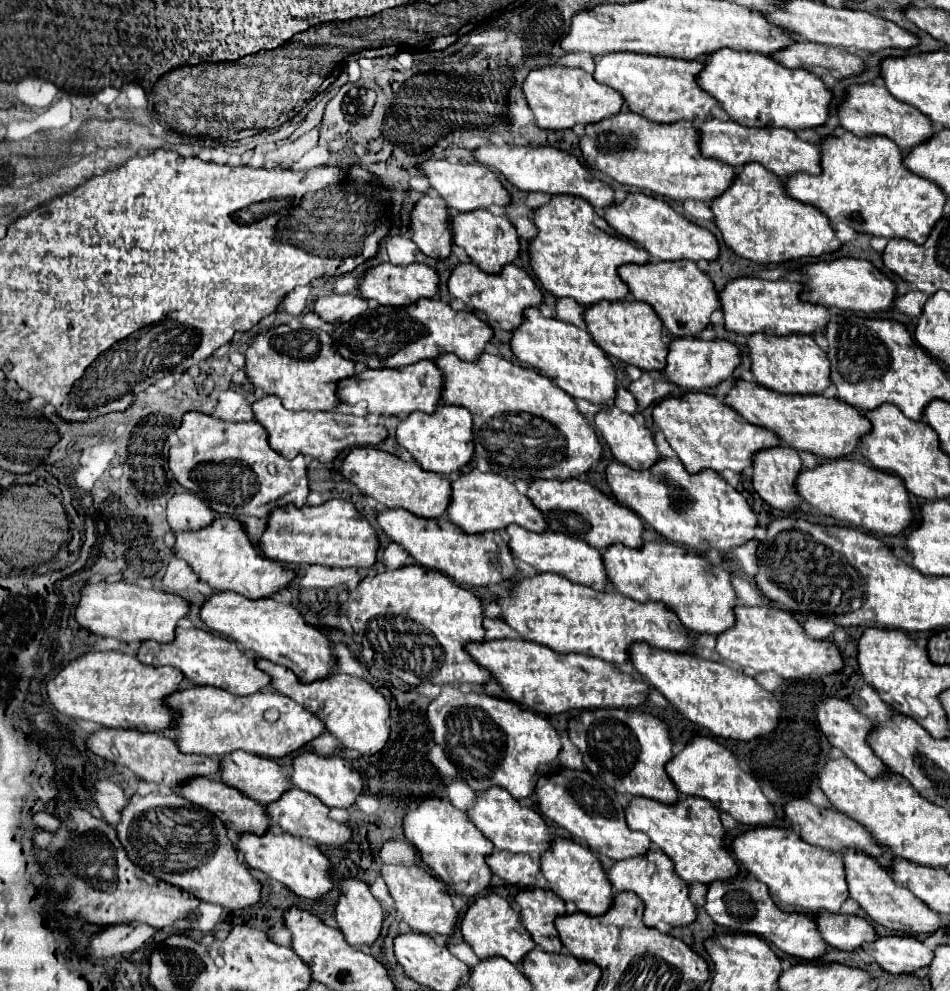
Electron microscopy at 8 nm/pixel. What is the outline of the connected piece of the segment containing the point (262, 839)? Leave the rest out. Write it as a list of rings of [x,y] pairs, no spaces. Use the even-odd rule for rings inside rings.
[[[266,830],[262,836],[244,832],[244,834],[240,834],[240,840],[236,842],[236,850],[242,852],[242,856],[250,868],[262,870],[266,876],[282,882],[294,894],[298,894],[302,898],[316,900],[332,888],[328,858],[314,844],[302,842],[300,838],[294,838],[286,832],[276,830],[276,834],[274,834],[272,830]]]

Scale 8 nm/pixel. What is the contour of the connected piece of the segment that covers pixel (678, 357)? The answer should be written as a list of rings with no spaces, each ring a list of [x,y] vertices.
[[[674,338],[668,346],[666,368],[660,372],[668,382],[684,390],[706,390],[718,386],[732,376],[734,368],[740,364],[738,348],[728,340],[694,340],[694,338]]]

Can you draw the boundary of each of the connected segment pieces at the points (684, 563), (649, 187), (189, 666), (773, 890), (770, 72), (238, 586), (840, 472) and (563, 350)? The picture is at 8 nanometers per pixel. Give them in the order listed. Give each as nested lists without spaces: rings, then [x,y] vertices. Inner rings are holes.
[[[644,542],[640,548],[626,548],[622,544],[608,546],[602,554],[608,582],[616,592],[636,602],[662,602],[674,610],[680,622],[694,632],[722,634],[734,624],[736,594],[730,584],[730,572],[724,566],[708,564],[702,554],[694,554],[684,546]]]
[[[618,112],[608,120],[588,124],[586,134],[580,138],[580,150],[588,168],[600,170],[620,184],[672,200],[710,202],[732,184],[736,174],[736,168],[700,156],[698,130],[692,122],[656,124],[634,112]]]
[[[176,628],[176,640],[170,644],[158,642],[140,642],[136,658],[148,666],[174,666],[184,674],[186,684],[198,686],[216,686],[236,696],[248,696],[268,686],[270,676],[254,666],[254,658],[240,652],[236,642],[214,636],[200,628]]]
[[[750,828],[732,840],[732,854],[750,874],[768,886],[772,900],[784,910],[796,910],[804,914],[816,914],[820,910],[840,912],[840,904],[848,896],[842,856],[804,842],[790,828]]]
[[[712,52],[698,74],[698,86],[726,110],[730,120],[750,128],[814,128],[826,122],[830,90],[808,70],[790,70],[756,52]]]
[[[220,516],[206,528],[190,532],[174,532],[174,536],[176,536],[174,556],[186,560],[190,568],[198,574],[200,582],[206,582],[214,590],[228,590],[254,600],[284,590],[294,578],[294,572],[284,570],[280,564],[268,560],[266,556],[260,554],[256,546],[250,544],[242,524],[236,518]]]
[[[840,458],[824,462],[812,470],[802,470],[796,478],[796,492],[818,512],[874,534],[900,534],[912,520],[908,492],[900,476],[876,470],[856,460]]]
[[[526,308],[522,324],[514,330],[510,340],[512,354],[526,366],[544,372],[558,388],[574,398],[584,398],[594,404],[612,404],[616,392],[616,372],[600,346],[590,340],[588,332],[558,320],[546,318],[540,308]]]

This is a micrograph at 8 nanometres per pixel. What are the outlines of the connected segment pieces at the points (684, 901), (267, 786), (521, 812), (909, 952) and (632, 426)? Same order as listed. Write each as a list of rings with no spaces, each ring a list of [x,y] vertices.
[[[652,850],[648,856],[636,856],[636,860],[616,860],[608,870],[608,878],[616,892],[632,890],[644,902],[646,926],[658,926],[662,922],[668,926],[686,926],[696,918],[696,908],[688,900],[686,882],[676,876],[672,860],[668,860],[668,856],[664,856],[660,850]]]
[[[242,750],[222,758],[220,778],[224,784],[244,792],[260,804],[274,802],[282,792],[292,788],[274,760]]]
[[[492,786],[492,788],[486,788],[484,792],[478,792],[474,800],[474,808],[468,810],[466,816],[494,844],[496,850],[508,850],[514,854],[522,852],[532,858],[538,858],[544,852],[544,848],[548,848],[550,834],[546,830],[542,816],[532,808],[522,808],[518,800],[512,798],[500,786]]]
[[[908,934],[878,936],[862,950],[890,974],[916,974],[926,968],[934,956],[916,936]]]
[[[604,406],[596,414],[596,430],[610,446],[612,456],[634,470],[648,470],[660,458],[652,432],[616,406]]]

